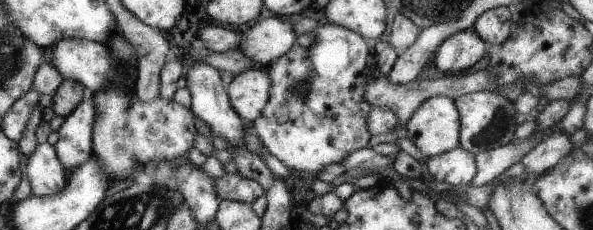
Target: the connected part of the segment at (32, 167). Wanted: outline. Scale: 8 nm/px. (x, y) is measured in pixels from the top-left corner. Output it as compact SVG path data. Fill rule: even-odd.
M47 142L37 144L25 163L28 181L25 192L32 196L53 195L65 185L66 174L54 145Z

